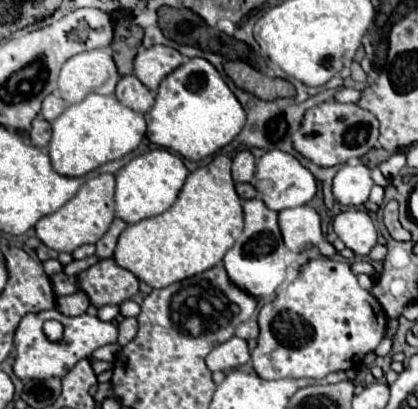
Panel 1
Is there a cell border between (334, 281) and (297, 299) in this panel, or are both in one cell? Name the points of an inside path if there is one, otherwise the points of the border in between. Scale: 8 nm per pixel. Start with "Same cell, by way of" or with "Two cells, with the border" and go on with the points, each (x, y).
Same cell, by way of (316, 287)

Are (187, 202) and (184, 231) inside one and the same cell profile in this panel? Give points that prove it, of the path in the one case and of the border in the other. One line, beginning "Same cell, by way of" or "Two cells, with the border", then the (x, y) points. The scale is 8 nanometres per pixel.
Same cell, by way of (188, 218)

